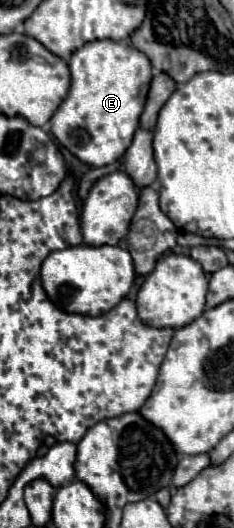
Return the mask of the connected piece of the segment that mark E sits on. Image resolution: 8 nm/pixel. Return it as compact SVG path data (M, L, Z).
M94 40L78 48L68 66L72 84L66 100L50 118L50 132L82 162L90 166L108 166L120 160L132 144L148 96L152 64L140 50L126 42Z

